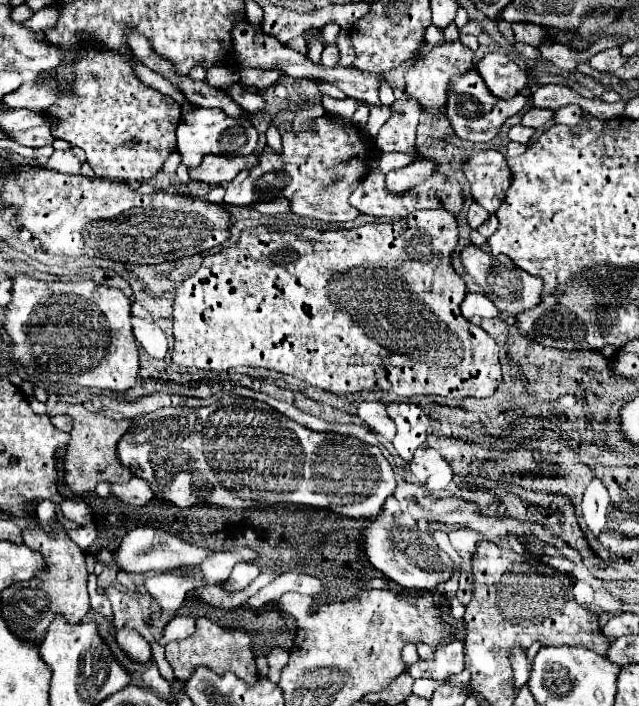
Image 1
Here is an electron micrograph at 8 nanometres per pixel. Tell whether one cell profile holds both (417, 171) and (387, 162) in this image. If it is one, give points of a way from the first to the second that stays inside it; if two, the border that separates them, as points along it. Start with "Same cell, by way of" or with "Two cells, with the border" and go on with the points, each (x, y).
Two cells, with the border (386, 175), (387, 173), (389, 173), (389, 171), (395, 171), (395, 169), (401, 169), (401, 167), (409, 165), (409, 163), (412, 163), (416, 157)

